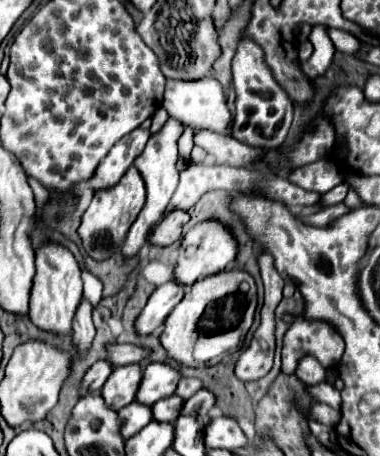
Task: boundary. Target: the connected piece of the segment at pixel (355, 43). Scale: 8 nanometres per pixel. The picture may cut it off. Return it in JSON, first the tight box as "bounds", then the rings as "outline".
{"bounds":[327,28,361,56],"outline":[[[327,28],[327,34],[329,34],[335,50],[345,52],[345,54],[351,54],[351,56],[359,50],[359,44],[361,42],[355,36],[351,36],[351,34],[343,32],[343,30],[337,30],[337,28]]]}

